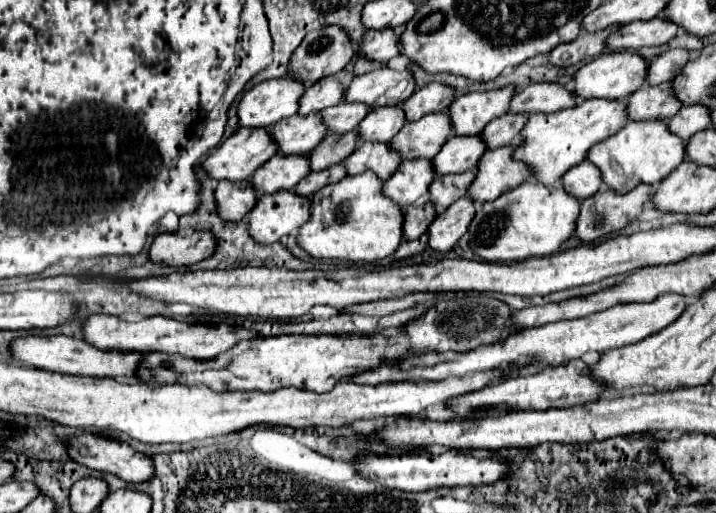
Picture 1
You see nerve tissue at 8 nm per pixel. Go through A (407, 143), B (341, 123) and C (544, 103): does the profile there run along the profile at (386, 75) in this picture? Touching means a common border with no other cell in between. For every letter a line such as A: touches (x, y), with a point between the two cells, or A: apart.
A: apart
B: touches (358, 101)
C: apart

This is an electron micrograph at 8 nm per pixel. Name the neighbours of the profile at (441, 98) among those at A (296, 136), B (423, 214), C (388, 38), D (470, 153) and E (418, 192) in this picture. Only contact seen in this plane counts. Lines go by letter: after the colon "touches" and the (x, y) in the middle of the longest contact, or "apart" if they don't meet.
A: apart
B: apart
C: apart
D: apart
E: apart

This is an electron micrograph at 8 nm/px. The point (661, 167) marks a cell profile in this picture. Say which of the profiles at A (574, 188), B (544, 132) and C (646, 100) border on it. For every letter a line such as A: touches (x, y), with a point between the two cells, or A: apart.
A: touches (599, 170)
B: touches (605, 138)
C: touches (649, 119)

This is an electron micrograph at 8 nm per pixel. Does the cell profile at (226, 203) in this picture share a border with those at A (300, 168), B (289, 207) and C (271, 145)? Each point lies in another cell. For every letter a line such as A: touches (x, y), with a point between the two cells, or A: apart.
A: touches (254, 187)
B: touches (253, 206)
C: touches (234, 180)

